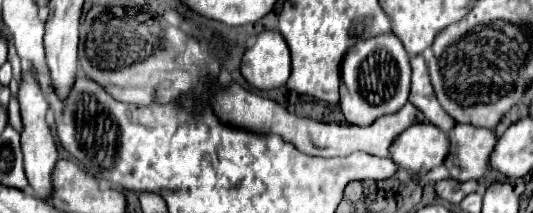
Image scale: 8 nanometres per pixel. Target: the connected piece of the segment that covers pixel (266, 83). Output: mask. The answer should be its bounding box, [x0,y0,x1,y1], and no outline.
[240,30,290,90]

